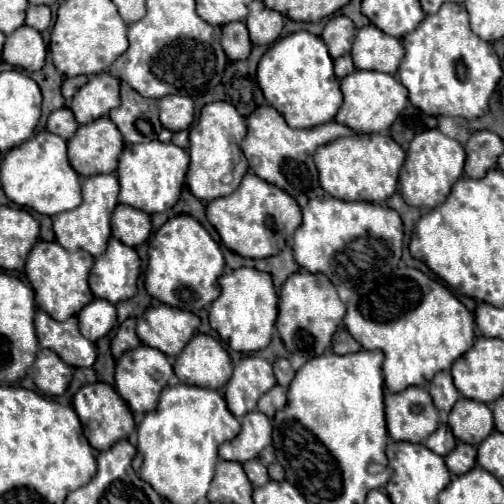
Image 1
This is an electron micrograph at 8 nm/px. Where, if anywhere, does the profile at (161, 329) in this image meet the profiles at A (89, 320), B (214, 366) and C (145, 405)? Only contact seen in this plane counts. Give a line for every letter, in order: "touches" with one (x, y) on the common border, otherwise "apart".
A: apart
B: touches (184, 346)
C: touches (158, 349)

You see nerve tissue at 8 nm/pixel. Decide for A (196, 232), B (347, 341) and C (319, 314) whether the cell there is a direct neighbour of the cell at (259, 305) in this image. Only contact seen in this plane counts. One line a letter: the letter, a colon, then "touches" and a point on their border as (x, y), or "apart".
A: touches (219, 288)
B: apart
C: touches (277, 310)

